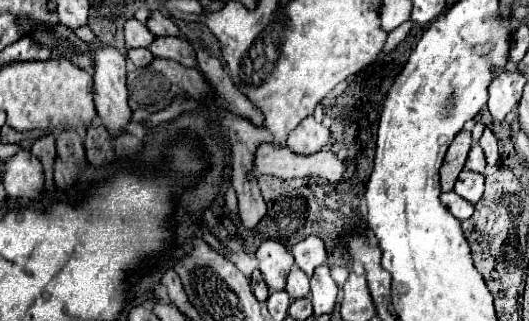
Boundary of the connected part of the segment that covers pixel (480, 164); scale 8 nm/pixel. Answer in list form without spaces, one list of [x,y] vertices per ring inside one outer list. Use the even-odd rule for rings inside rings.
[[[472,145],[468,159],[466,159],[466,169],[476,171],[476,173],[484,173],[486,169],[486,159],[484,159],[484,151],[480,145]]]

